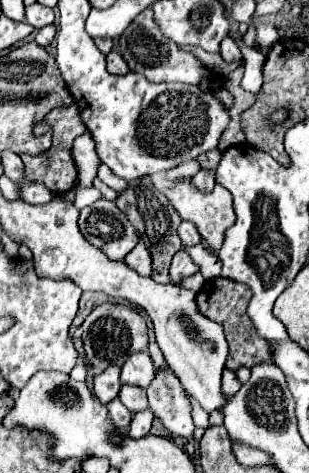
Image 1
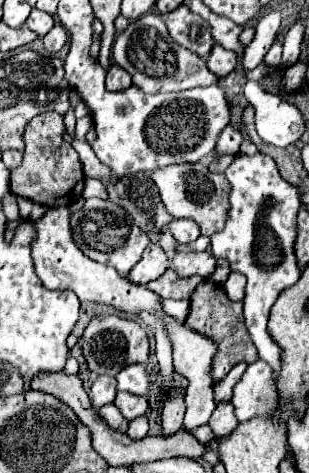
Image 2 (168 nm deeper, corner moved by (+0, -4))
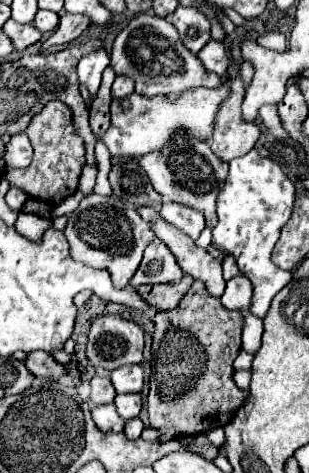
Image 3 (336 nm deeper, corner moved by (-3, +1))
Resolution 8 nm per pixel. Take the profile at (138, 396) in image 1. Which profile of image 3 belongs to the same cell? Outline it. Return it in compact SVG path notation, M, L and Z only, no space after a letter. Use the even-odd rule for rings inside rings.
M131 393L131 395L117 395L115 397L115 407L119 415L129 421L139 415L141 411L141 393Z

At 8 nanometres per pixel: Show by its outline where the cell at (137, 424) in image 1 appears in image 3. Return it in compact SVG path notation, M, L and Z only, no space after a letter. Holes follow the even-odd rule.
M135 417L135 419L131 419L131 421L127 421L125 423L125 437L127 439L139 439L141 437L141 431L143 431L143 423L141 423L141 419L139 417Z

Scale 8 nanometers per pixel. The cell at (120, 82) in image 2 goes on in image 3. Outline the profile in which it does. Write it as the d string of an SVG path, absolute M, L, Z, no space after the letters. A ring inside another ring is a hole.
M115 77L115 83L111 87L111 97L113 99L125 99L133 93L133 81L127 77Z

